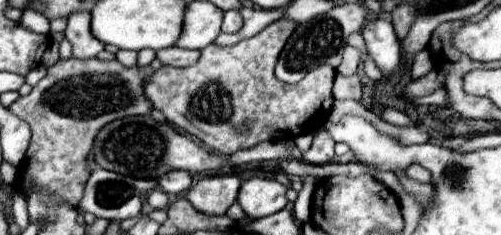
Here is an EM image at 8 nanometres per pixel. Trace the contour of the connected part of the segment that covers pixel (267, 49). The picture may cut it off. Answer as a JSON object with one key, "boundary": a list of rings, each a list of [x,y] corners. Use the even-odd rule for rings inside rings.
{"boundary":[[[279,19],[255,37],[243,39],[237,45],[219,47],[213,43],[201,51],[201,59],[195,63],[195,67],[175,69],[163,65],[145,83],[145,93],[153,107],[159,109],[171,125],[183,129],[191,137],[197,137],[221,155],[233,155],[239,149],[249,149],[269,139],[281,141],[303,133],[313,133],[329,117],[334,102],[332,87],[336,70],[323,63],[311,69],[305,79],[295,85],[281,83],[273,75],[283,43],[295,25],[297,23],[293,21]],[[207,119],[225,121],[211,123]],[[237,123],[249,125],[247,135],[235,135]]]}

